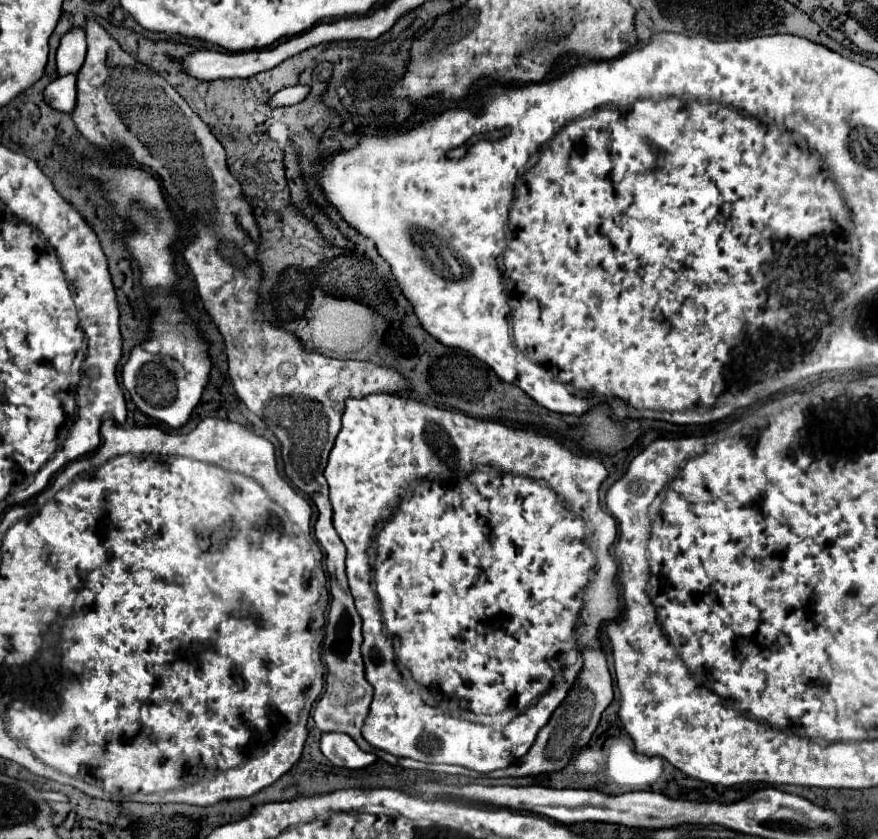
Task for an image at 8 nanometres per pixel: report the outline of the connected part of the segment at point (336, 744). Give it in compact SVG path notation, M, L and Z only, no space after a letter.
M322 733L320 751L336 767L346 767L346 769L362 769L376 761L374 753L362 751L354 743L354 739L346 733Z

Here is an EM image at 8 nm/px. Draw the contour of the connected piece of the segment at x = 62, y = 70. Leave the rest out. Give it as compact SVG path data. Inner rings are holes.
M72 27L60 39L60 47L56 53L58 75L78 73L86 57L86 33L82 27Z

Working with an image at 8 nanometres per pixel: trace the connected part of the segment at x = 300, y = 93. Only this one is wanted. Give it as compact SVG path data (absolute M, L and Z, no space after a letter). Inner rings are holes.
M308 85L286 87L286 89L278 91L274 95L274 99L270 99L270 105L272 107L278 107L278 105L294 105L294 103L300 103L308 93L310 93L310 87Z

